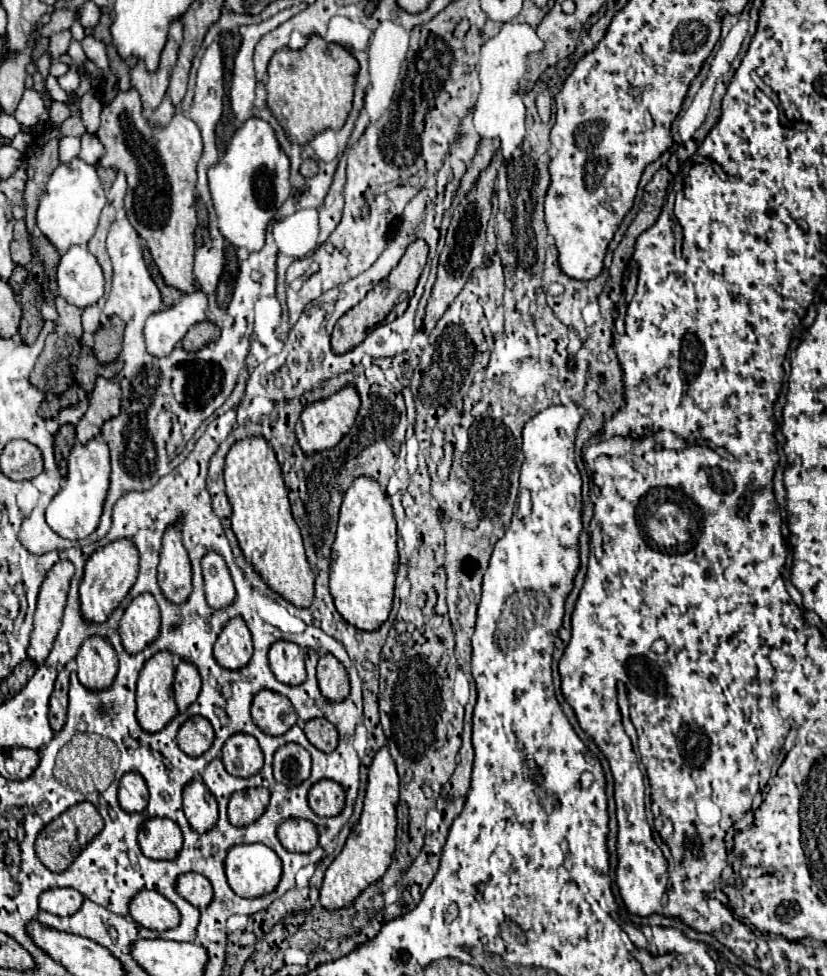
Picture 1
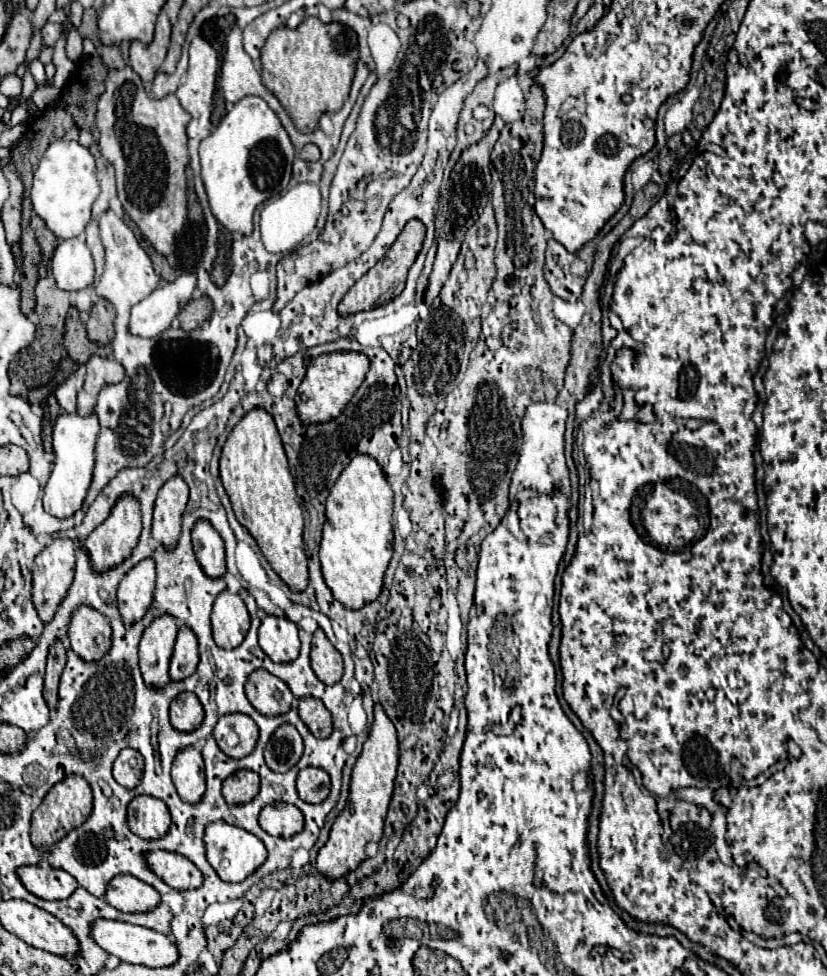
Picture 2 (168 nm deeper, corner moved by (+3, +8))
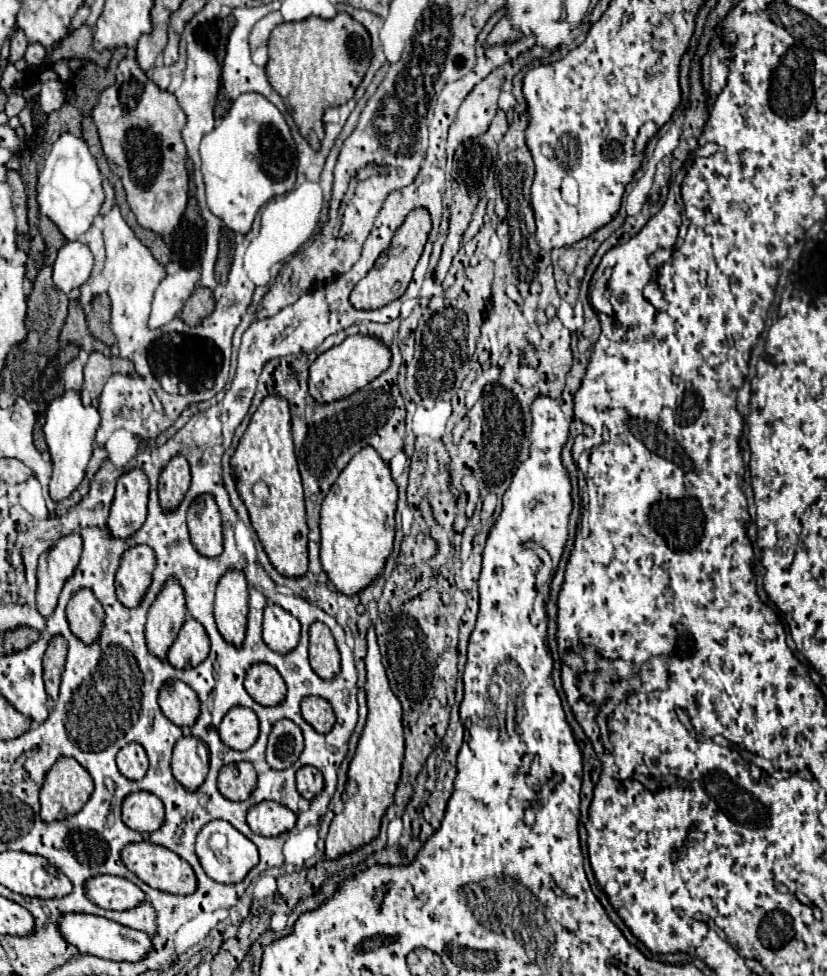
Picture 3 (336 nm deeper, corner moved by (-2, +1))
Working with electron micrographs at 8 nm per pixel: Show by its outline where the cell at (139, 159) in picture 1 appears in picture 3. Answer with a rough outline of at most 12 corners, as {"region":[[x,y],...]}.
{"region":[[124,59],[92,119],[138,223],[188,201],[186,115]]}

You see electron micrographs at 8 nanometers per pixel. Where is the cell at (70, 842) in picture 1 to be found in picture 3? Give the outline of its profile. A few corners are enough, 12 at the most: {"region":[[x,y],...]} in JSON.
{"region":[[60,757],[40,789],[44,823],[76,815],[92,797],[90,773]]}

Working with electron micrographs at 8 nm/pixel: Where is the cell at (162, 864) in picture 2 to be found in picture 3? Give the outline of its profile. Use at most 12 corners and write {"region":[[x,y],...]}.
{"region":[[148,841],[124,847],[132,873],[154,889],[190,895],[192,867]]}

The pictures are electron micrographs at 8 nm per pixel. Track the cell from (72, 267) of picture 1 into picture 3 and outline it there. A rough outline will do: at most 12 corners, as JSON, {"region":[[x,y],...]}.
{"region":[[66,243],[54,263],[54,285],[82,287],[94,257],[84,243]]}

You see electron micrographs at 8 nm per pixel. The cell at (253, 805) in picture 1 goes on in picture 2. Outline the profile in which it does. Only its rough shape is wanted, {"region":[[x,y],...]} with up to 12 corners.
{"region":[[237,770],[223,782],[223,798],[243,804],[257,796],[259,774]]}

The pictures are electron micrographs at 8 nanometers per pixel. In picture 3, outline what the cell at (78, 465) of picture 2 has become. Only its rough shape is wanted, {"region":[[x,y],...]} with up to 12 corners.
{"region":[[74,391],[46,411],[50,499],[80,487],[100,427]]}

